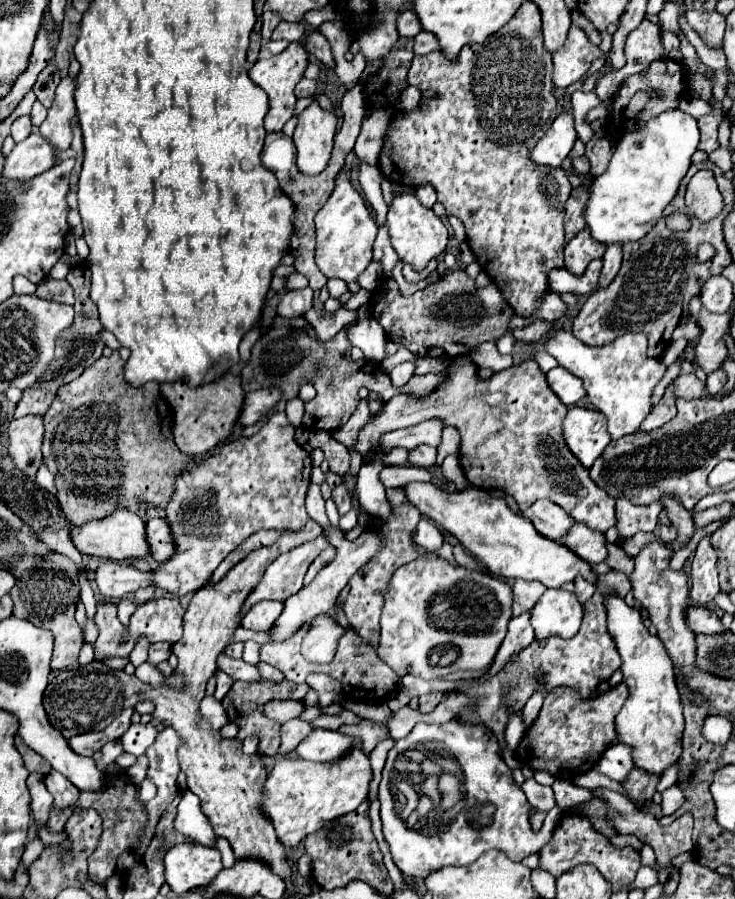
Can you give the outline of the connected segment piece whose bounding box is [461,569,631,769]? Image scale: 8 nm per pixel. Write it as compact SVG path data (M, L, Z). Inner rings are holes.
M613 569L607 575L599 575L599 585L597 585L595 595L583 605L583 623L581 623L581 629L579 629L579 633L575 637L571 637L571 639L549 637L543 643L533 641L527 649L523 649L523 653L519 653L519 657L515 657L515 661L507 663L507 669L503 669L503 673L491 677L491 681L485 681L479 687L473 687L473 689L467 689L465 691L467 695L477 697L479 701L477 701L477 707L475 709L465 709L461 713L461 719L473 721L473 723L485 723L487 727L491 727L495 731L495 735L497 735L497 741L503 747L503 759L505 759L505 763L511 769L519 767L519 761L515 761L515 753L509 751L507 745L505 745L505 741L503 741L507 713L505 713L505 709L499 707L501 693L505 691L507 685L513 685L511 695L507 699L507 705L511 705L515 711L521 711L523 705L525 705L525 701L535 691L537 679L545 673L545 689L547 691L551 691L551 687L557 687L557 685L569 685L569 687L575 687L583 697L589 697L589 693L601 681L607 681L613 675L613 671L621 667L621 657L617 653L615 641L611 639L611 635L607 631L607 625L605 625L603 595L609 593L609 591L613 591L613 593L625 597L629 593L629 589L631 589L631 583L629 583L628 577L625 577L621 571L615 571ZM493 715L495 715L497 723L493 723Z

